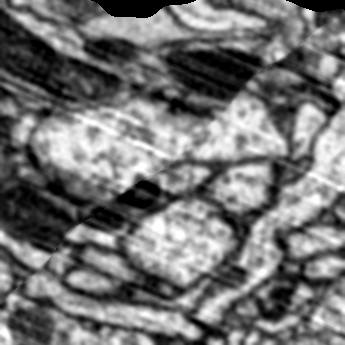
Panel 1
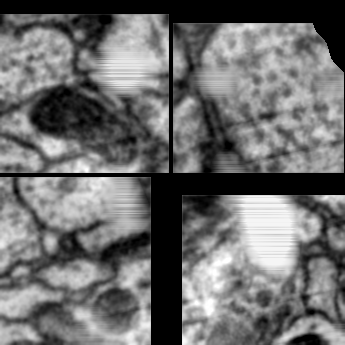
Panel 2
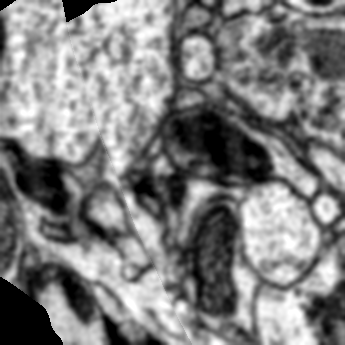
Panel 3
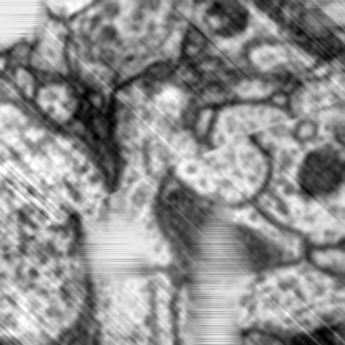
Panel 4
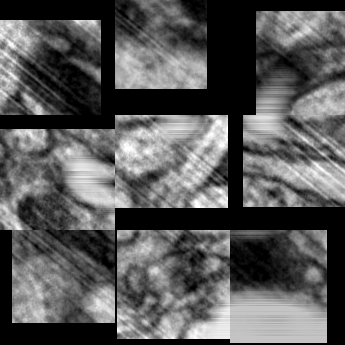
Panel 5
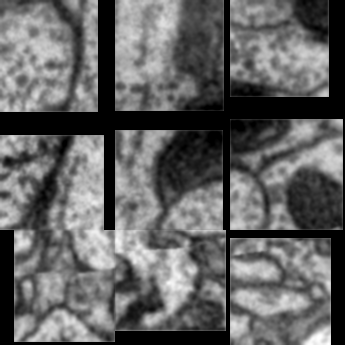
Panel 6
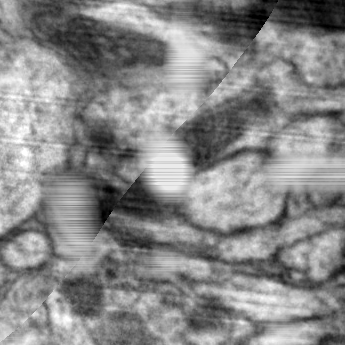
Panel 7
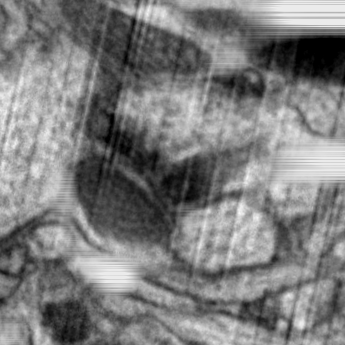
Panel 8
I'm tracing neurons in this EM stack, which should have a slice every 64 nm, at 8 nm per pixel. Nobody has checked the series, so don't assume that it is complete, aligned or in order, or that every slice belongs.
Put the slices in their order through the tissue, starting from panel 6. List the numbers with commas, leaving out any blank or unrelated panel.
6, 4, 2, 3, 7, 8, 5, 1

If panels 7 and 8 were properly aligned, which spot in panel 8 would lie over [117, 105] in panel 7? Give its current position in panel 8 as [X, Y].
[148, 107]

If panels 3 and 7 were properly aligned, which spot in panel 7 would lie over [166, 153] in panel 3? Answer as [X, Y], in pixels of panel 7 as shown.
[86, 172]

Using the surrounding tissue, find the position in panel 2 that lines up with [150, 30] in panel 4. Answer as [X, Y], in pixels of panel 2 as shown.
[221, 306]

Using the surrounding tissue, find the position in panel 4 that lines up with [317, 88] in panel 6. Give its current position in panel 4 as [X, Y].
[331, 271]

